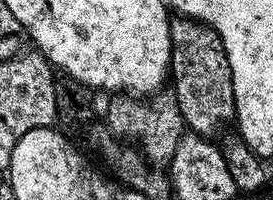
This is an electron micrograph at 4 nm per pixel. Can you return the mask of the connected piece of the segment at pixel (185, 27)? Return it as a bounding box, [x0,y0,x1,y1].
[169,17,235,139]

